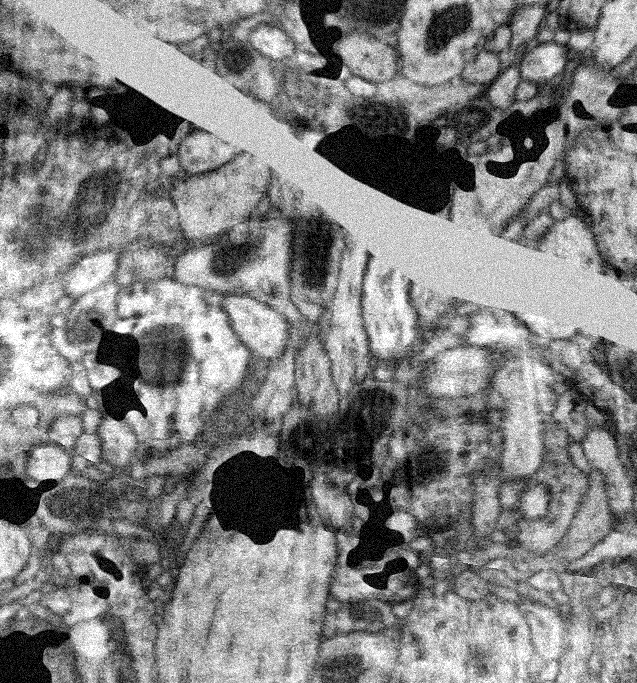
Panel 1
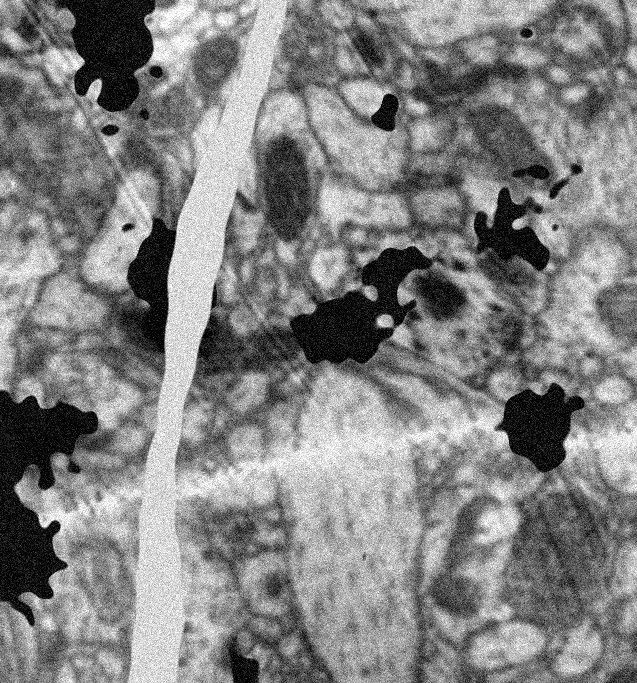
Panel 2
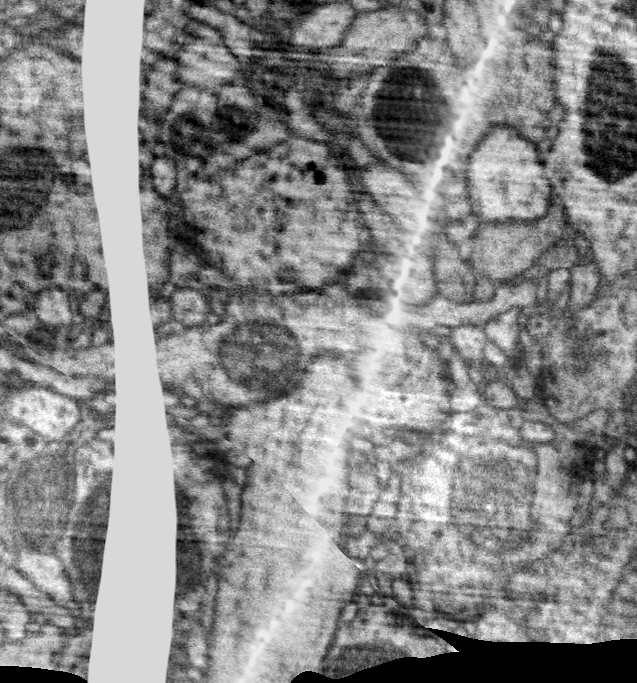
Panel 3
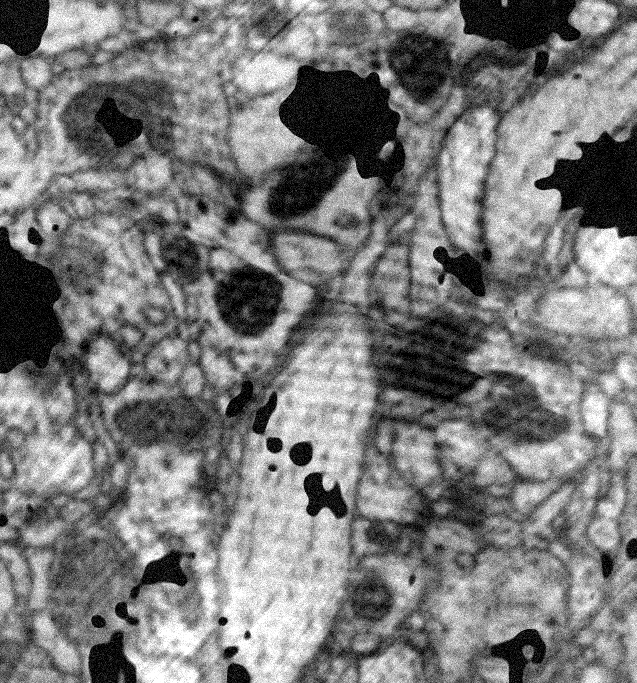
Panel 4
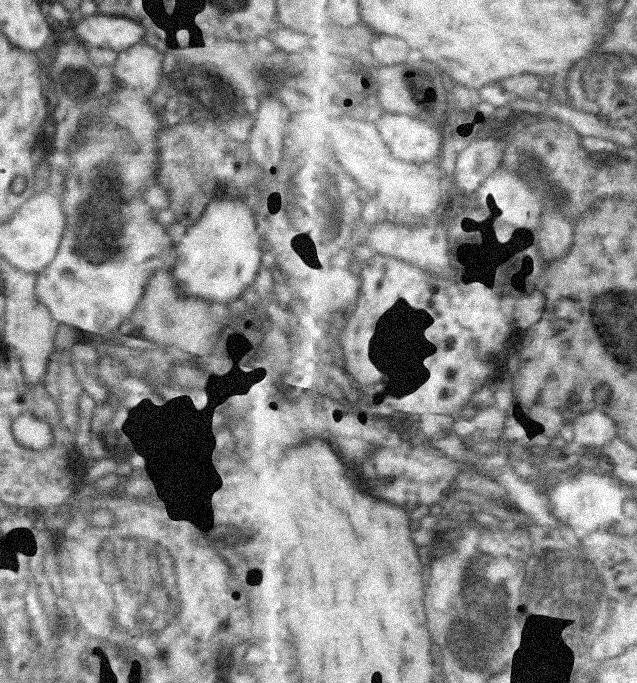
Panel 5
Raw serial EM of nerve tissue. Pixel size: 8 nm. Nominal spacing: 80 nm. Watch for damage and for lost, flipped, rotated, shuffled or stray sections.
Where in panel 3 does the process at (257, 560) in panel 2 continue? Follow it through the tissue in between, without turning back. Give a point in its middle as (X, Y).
(365, 485)

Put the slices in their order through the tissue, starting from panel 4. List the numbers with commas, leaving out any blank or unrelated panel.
4, 1, 2, 5, 3

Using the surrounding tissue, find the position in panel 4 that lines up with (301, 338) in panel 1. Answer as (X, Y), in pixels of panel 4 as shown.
(377, 256)

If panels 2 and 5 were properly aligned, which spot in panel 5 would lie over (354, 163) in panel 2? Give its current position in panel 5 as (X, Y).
(389, 197)

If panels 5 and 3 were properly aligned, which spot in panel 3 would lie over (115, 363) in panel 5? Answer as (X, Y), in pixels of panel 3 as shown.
(533, 285)

